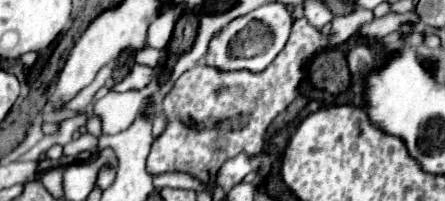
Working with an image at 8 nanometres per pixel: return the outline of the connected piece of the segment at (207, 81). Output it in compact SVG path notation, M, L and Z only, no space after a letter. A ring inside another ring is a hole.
M298 19L292 25L290 39L268 69L252 73L222 71L206 63L198 63L188 69L164 97L162 109L168 119L166 131L154 139L148 155L148 171L152 175L180 171L190 173L202 183L216 179L218 169L230 157L238 153L260 155L264 147L264 133L278 113L282 113L298 93L298 83L304 77L304 61L312 53L322 51L328 45L328 37L312 27L306 19Z

